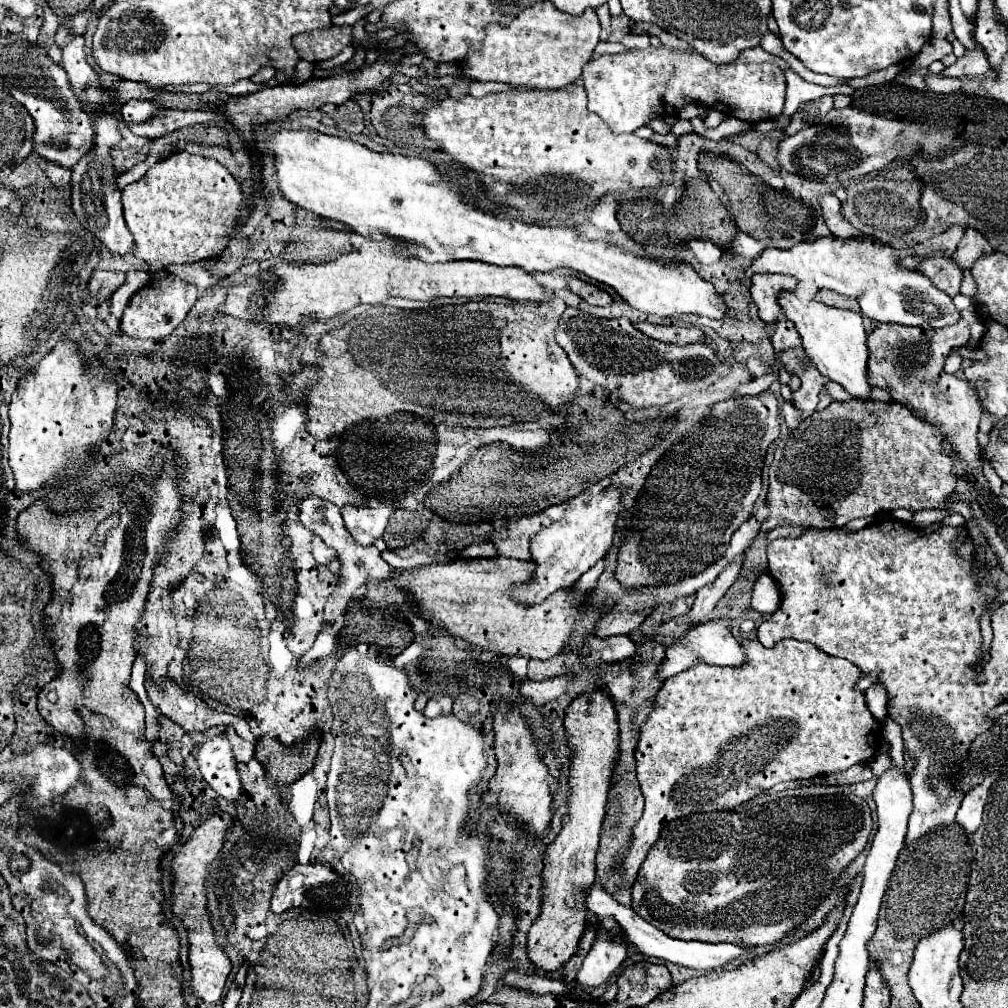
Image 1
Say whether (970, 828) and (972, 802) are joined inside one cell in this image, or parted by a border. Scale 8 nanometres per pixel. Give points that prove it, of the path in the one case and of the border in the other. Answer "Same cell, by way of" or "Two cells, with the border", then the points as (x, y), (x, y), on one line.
Same cell, by way of (966, 815)

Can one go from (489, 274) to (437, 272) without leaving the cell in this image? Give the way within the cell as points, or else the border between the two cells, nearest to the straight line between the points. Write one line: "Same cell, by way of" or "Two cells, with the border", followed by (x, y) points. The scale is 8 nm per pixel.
Same cell, by way of (463, 268)

